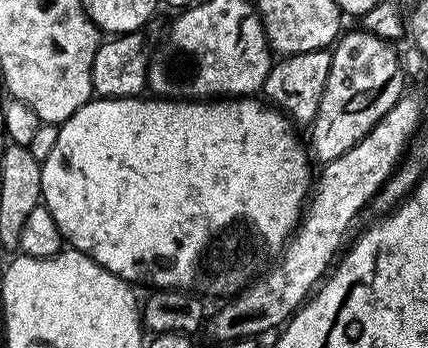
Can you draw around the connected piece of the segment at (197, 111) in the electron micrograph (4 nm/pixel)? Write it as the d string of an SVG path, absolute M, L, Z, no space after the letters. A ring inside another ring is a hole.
M138 95L91 99L86 105L79 107L79 111L71 115L71 119L59 126L59 140L55 143L51 155L47 155L47 159L41 162L41 200L55 218L62 238L72 248L87 254L92 261L127 282L142 281L143 284L153 285L149 287L156 287L158 290L178 291L181 291L181 281L189 281L193 261L197 260L197 253L201 251L201 245L205 244L205 237L210 237L213 230L225 225L227 219L240 215L249 216L253 218L259 231L266 233L274 244L284 244L292 237L293 230L301 224L303 210L311 197L315 169L311 164L311 154L306 142L297 138L298 130L294 122L272 104L264 100L256 101L257 99L253 95L228 99L154 99L149 95Z

